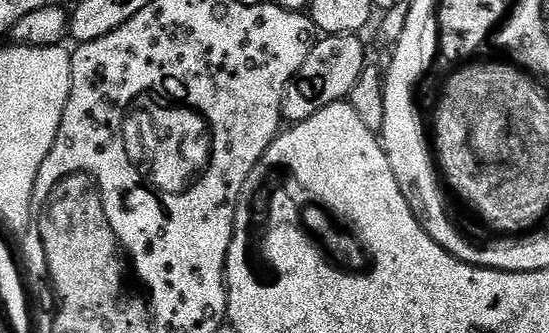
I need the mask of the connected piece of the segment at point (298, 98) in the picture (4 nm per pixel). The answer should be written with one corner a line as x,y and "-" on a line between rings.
358,34
329,35
316,42
309,57
305,57
302,72
295,75
287,86
283,98
283,118
288,124
305,121
321,113
321,109
334,103
342,103
348,98
368,62
367,55
363,52
363,43
359,39
362,38

